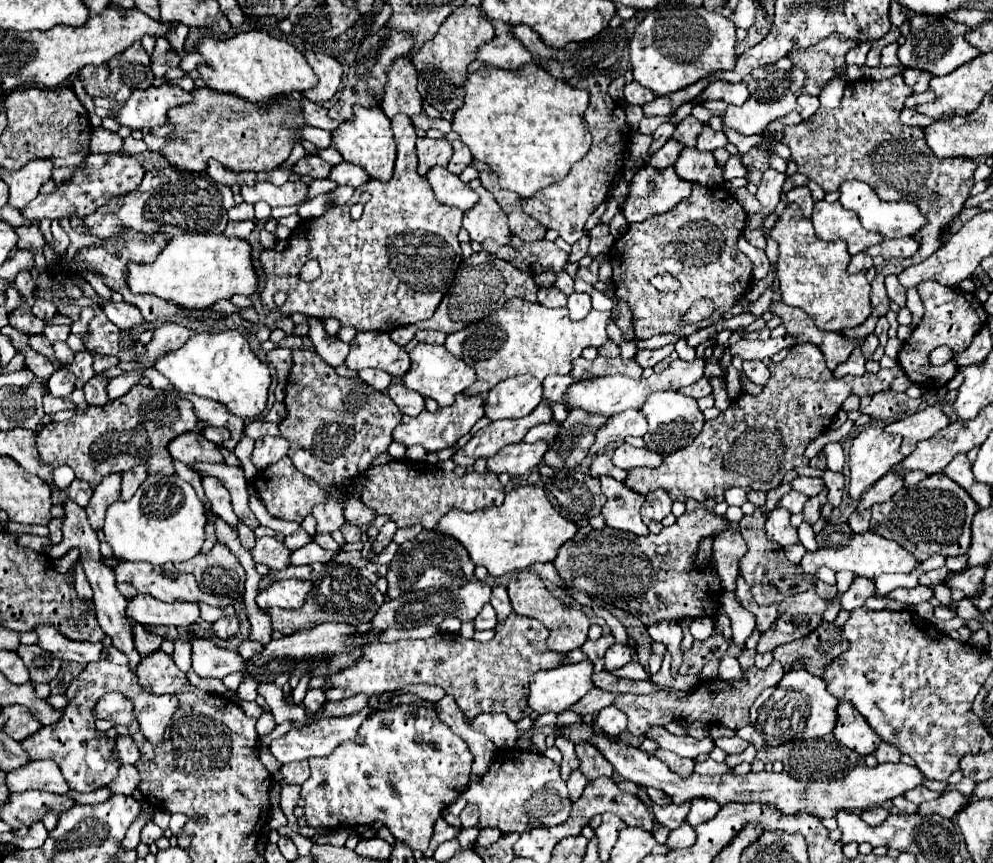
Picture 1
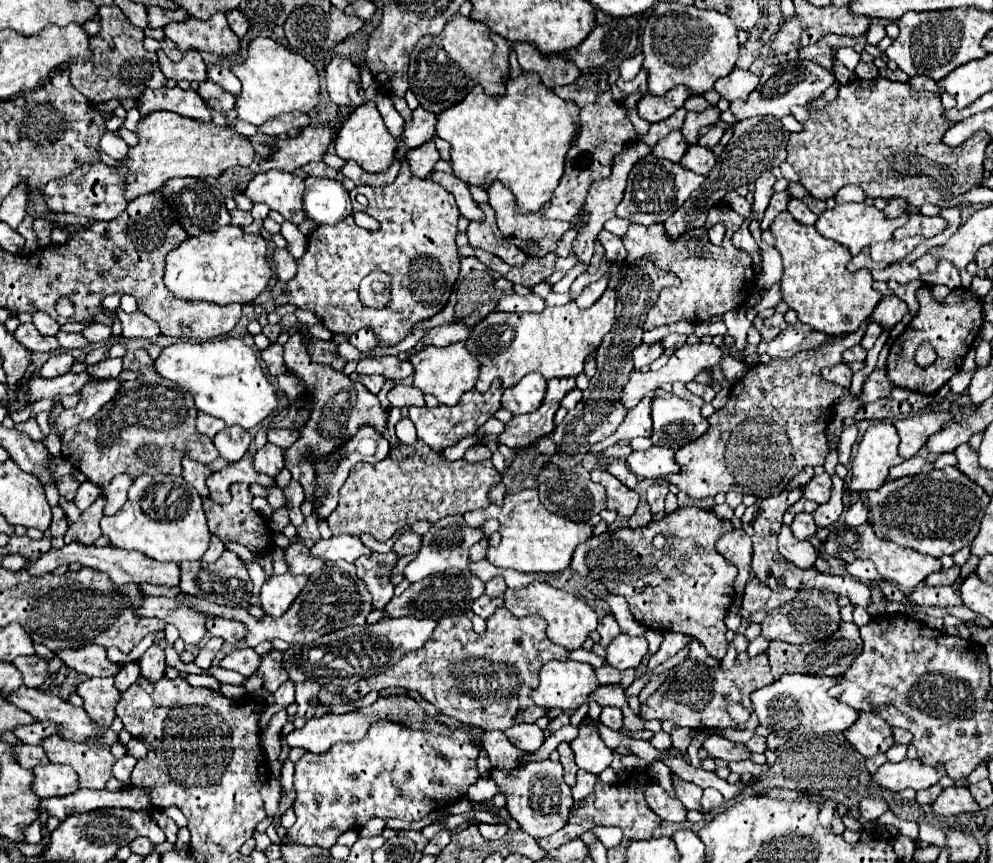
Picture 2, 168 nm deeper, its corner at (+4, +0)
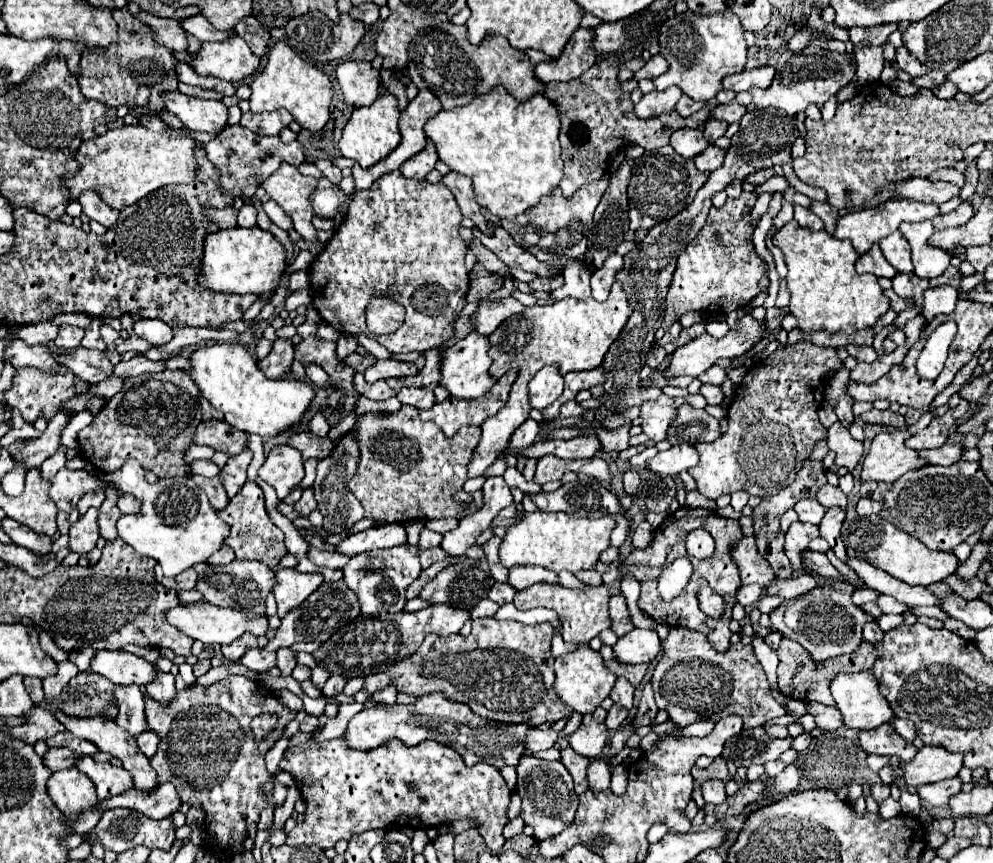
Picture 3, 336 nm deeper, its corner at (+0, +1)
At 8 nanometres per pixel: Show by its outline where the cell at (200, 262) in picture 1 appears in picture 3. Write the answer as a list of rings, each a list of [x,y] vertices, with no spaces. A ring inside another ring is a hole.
[[[234,228],[206,234],[204,256],[200,264],[198,284],[212,292],[224,294],[264,294],[276,288],[284,268],[286,268],[284,246],[266,230],[254,228]]]

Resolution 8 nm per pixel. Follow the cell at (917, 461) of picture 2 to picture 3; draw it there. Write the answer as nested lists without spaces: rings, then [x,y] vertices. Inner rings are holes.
[[[944,444],[940,448],[934,448],[934,450],[922,450],[918,452],[922,454],[922,458],[928,462],[928,464],[938,464],[938,466],[950,466],[954,462],[960,460],[960,454],[962,454],[962,448],[958,444],[950,446],[950,444]]]

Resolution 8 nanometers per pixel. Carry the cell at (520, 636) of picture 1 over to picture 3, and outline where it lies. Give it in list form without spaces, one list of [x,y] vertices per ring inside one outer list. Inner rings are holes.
[[[480,618],[472,622],[470,636],[462,636],[460,632],[448,638],[438,634],[426,636],[412,656],[394,664],[394,670],[370,674],[364,680],[362,690],[366,694],[374,694],[384,686],[394,684],[398,692],[412,696],[442,692],[446,700],[458,700],[474,714],[504,724],[540,726],[544,722],[556,722],[570,716],[572,708],[548,694],[554,684],[550,640],[550,622],[526,626],[516,620]]]

